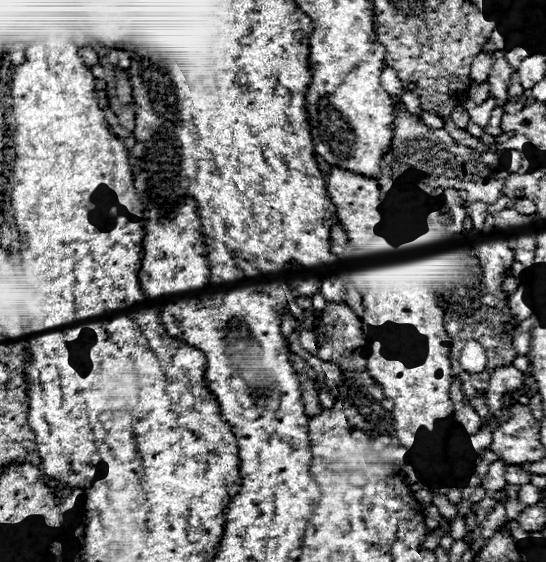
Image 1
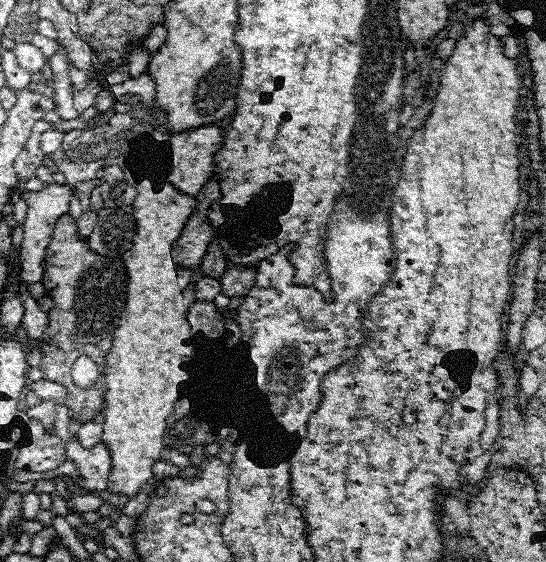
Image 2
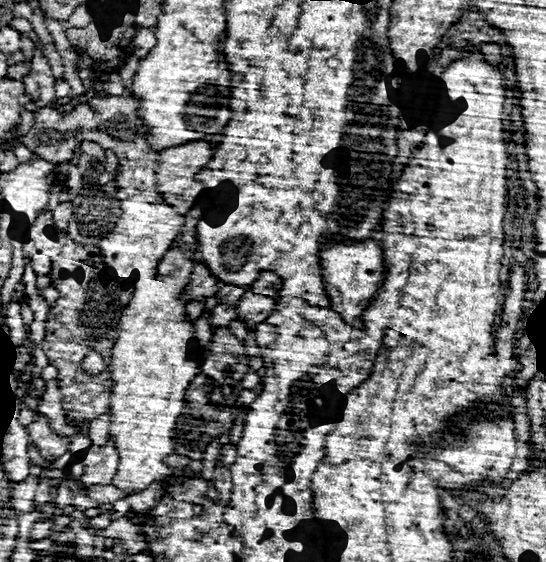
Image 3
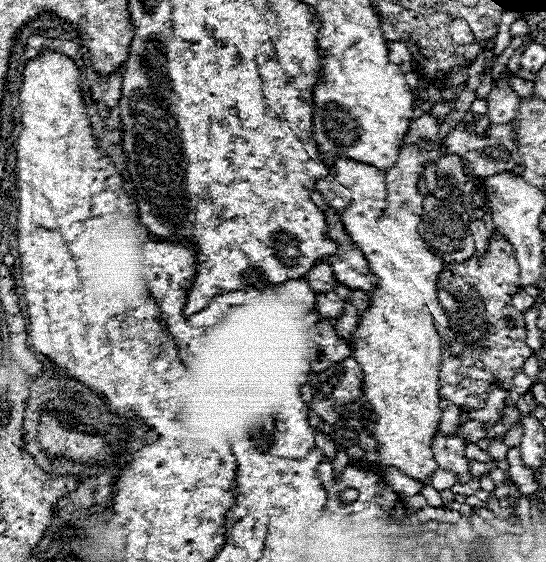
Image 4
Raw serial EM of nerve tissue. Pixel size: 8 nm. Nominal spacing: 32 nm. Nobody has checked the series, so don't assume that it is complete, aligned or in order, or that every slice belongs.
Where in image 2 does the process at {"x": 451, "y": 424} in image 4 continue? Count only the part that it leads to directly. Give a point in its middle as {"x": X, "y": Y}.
{"x": 89, "y": 434}

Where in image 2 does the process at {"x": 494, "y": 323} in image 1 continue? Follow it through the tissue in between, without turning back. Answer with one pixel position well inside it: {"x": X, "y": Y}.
{"x": 90, "y": 291}

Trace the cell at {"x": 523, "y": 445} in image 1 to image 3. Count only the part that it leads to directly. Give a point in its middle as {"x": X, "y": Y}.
{"x": 51, "y": 446}

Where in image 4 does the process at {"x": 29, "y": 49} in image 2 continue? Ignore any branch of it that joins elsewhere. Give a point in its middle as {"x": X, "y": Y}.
{"x": 532, "y": 60}

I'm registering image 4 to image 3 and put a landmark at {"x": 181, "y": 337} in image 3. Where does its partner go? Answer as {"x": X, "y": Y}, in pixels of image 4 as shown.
{"x": 367, "y": 322}

